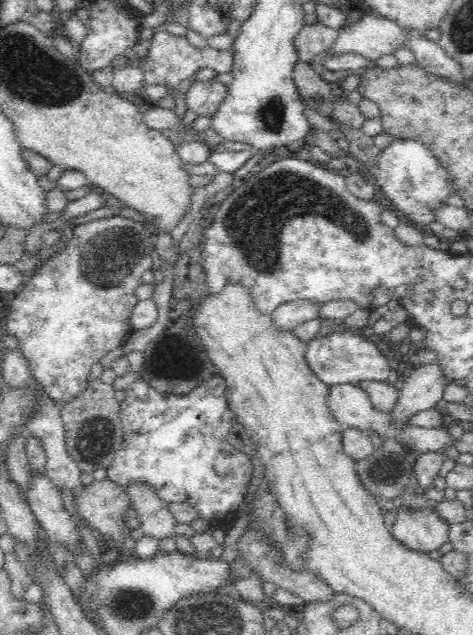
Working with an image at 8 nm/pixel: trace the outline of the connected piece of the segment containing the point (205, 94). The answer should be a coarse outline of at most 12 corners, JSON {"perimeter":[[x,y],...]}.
{"perimeter":[[217,79],[195,81],[185,95],[187,109],[215,117],[229,87]]}

